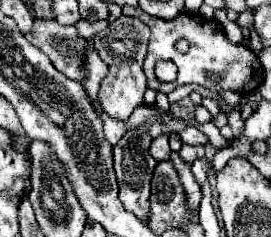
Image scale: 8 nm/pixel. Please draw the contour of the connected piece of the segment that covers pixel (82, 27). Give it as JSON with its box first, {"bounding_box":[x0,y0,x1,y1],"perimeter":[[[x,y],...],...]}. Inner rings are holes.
{"bounding_box":[75,19,109,39],"perimeter":[[[80,19],[75,24],[75,26],[80,36],[82,36],[83,38],[89,39],[89,38],[93,38],[98,32],[104,30],[104,28],[107,28],[109,24],[107,23],[106,20],[96,21],[93,24],[90,24],[86,20]]]}

